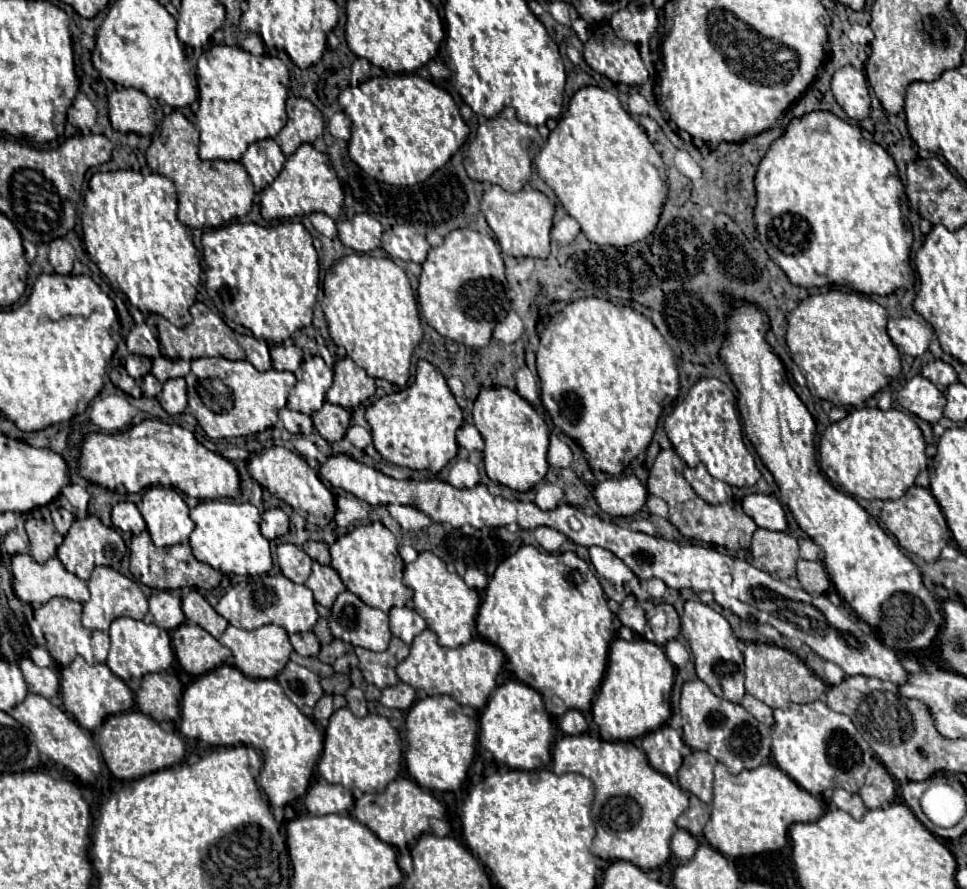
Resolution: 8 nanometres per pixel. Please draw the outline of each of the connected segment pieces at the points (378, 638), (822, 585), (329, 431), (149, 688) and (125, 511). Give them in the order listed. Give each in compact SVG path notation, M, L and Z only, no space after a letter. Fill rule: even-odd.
M350 591L340 593L330 611L330 629L336 639L370 651L384 651L388 647L392 633L384 611L368 607Z
M800 559L796 567L796 577L802 589L808 593L826 593L830 587L830 579L822 561Z
M328 401L320 411L312 415L316 431L330 443L340 441L346 435L346 429L350 427L350 415L340 405L330 405Z
M150 673L142 679L136 703L142 713L156 721L176 721L180 717L182 683L172 673Z
M120 501L118 505L114 505L112 525L116 529L120 529L126 537L132 537L132 535L138 535L138 533L146 531L146 523L144 523L138 507L130 501Z

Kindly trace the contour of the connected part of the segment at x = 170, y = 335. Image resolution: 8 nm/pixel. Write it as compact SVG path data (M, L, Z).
M194 303L190 307L192 323L178 329L166 319L158 321L158 343L160 343L160 353L170 359L184 359L191 361L198 357L224 357L224 359L246 359L244 349L238 345L234 331L222 321L222 317L214 311L210 311L204 303Z

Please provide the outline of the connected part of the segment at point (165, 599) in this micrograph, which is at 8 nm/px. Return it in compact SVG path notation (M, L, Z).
M160 591L150 597L150 615L158 627L168 631L186 621L180 607L180 597L172 595L170 591Z

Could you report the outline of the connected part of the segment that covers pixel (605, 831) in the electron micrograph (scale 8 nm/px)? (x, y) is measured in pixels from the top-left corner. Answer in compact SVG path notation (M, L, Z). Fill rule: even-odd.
M564 735L554 745L552 769L556 775L580 773L592 779L596 787L592 803L592 819L596 823L592 853L596 857L606 861L624 859L644 871L656 869L668 861L670 839L678 829L676 819L688 809L688 793L650 767L646 753L632 741L604 741L590 735Z

